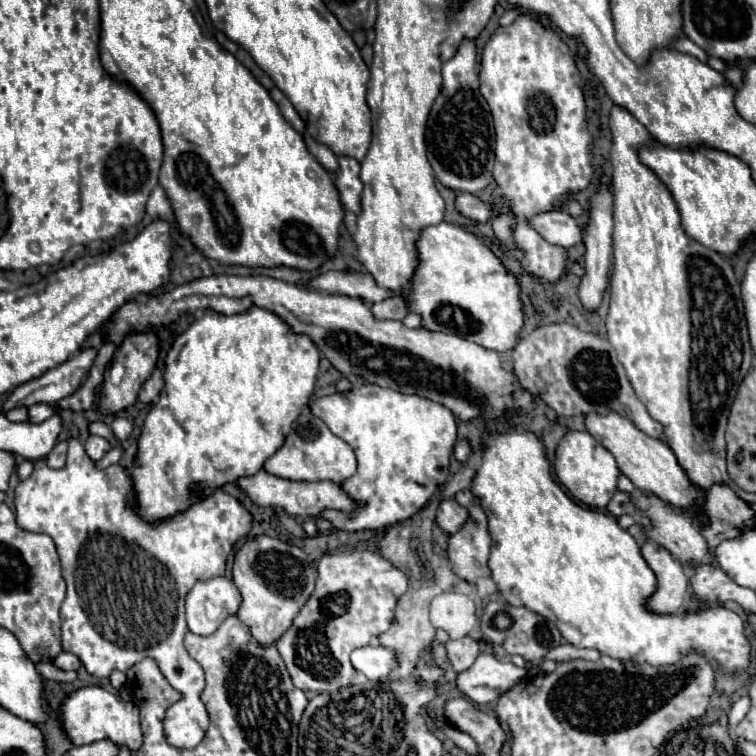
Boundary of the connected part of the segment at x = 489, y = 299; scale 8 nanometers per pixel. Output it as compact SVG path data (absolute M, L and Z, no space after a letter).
M445 221L439 227L423 229L417 241L417 249L419 249L419 269L415 271L411 289L405 291L409 295L407 299L409 311L419 313L429 331L459 335L467 341L473 341L497 353L511 351L519 341L519 333L523 331L525 311L519 299L519 293L521 293L519 281L513 273L505 271L503 261L473 233Z

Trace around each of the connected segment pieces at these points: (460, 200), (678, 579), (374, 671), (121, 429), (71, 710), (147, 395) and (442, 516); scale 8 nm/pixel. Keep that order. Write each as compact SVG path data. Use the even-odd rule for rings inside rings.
M457 191L455 209L477 223L487 223L491 219L491 203L481 201L477 195L471 195L465 191Z
M645 543L641 555L657 575L657 591L651 595L649 609L655 613L679 611L689 593L689 579L683 565L675 561L667 549L657 547L655 543Z
M383 645L361 647L361 649L355 649L355 653L351 653L351 663L367 679L379 681L379 679L387 677L397 667L397 657L395 657L393 649L383 647Z
M115 417L113 423L111 423L111 429L113 429L113 433L115 433L115 437L117 437L119 441L125 441L125 439L131 435L133 425L131 425L131 421L127 421L127 419L123 419L123 417Z
M99 685L83 687L83 689L75 691L73 695L69 695L65 699L65 703L61 705L61 717L63 717L63 727L75 745L109 739L119 747L127 747L133 753L143 745L143 733L141 733L141 725L139 725L137 705L131 701L123 701L121 697L109 693L107 689L103 689Z
M155 369L153 375L143 383L141 393L139 393L139 401L145 403L145 405L151 403L151 401L155 401L159 397L161 389L163 389L163 373L159 369Z
M447 499L439 505L437 511L437 525L441 527L441 531L445 531L447 535L457 533L465 523L469 521L469 511L465 507L461 507L455 499Z

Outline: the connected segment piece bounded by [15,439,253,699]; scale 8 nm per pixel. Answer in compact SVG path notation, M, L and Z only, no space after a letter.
M69 439L67 465L63 469L51 469L43 459L39 459L35 461L31 477L17 485L15 515L21 529L47 533L55 541L61 557L63 577L67 581L67 597L61 605L63 651L77 655L87 673L99 679L109 677L115 669L127 671L141 659L151 657L157 661L165 679L181 691L185 699L199 699L205 687L205 677L201 665L191 659L183 647L183 637L187 633L185 597L197 581L225 575L227 555L233 551L233 545L251 531L253 515L235 497L217 489L209 497L193 503L185 513L175 515L169 521L149 525L127 507L131 497L131 479L121 465L111 465L105 471L99 471L87 457L85 447L77 439Z

